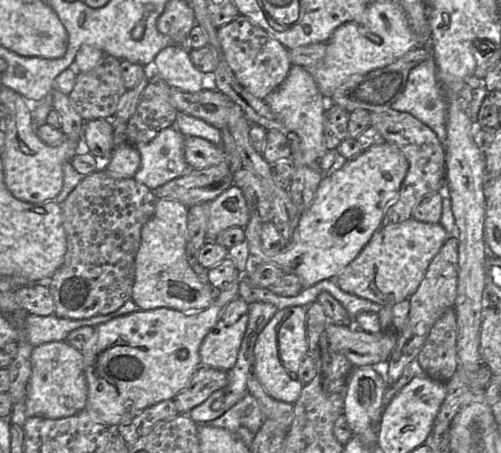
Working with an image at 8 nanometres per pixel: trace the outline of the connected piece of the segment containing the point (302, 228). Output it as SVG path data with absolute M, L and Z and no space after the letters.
M388 142L374 144L353 159L339 160L336 169L323 175L311 204L300 213L290 243L275 255L267 255L263 252L260 239L262 222L257 209L251 212L248 208L250 219L244 227L244 232L251 262L264 261L275 264L284 273L296 275L304 288L323 280L335 280L337 275L358 256L373 233L381 227L384 213L397 197L407 170L408 161L403 152L396 145Z

